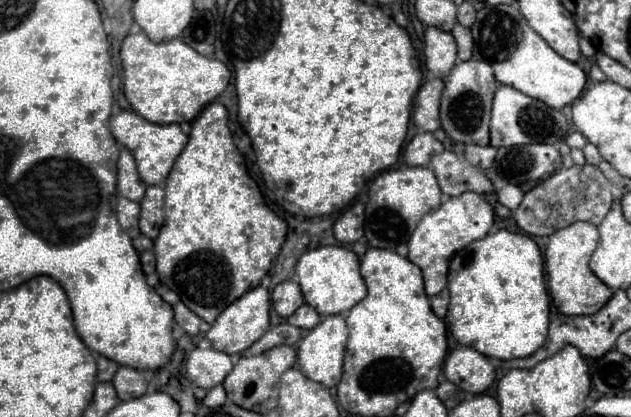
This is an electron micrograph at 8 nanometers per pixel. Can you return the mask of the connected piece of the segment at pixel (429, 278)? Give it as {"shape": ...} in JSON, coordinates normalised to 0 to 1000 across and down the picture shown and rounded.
{"shape":[[[734,460],[731,470],[705,480],[693,504],[674,513],[648,576],[648,624],[670,647],[674,700],[677,710],[689,710],[708,686],[708,647],[712,624],[724,600],[734,600],[740,585],[769,571],[775,547],[781,542],[781,494],[769,470],[756,460]]]}

